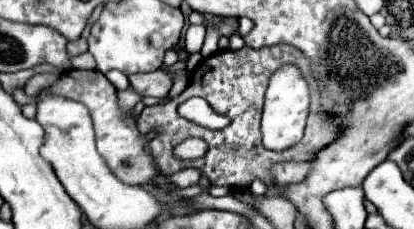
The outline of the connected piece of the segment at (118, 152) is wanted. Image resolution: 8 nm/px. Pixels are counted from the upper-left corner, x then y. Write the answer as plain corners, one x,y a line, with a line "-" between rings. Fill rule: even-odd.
68,70
60,76
56,84
48,88
52,94
60,94
66,98
74,98
76,102
82,102
94,120
96,128
96,144
100,156
106,160
110,170
124,182
124,184
140,184
146,186
150,178
158,176
160,172
154,168
154,160
146,152
146,140
152,136
140,136
136,128
136,120
132,114
122,114
116,106
116,88
110,84
110,80
98,72
98,70

